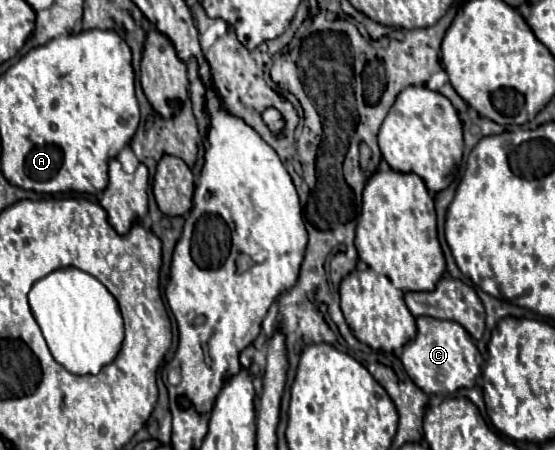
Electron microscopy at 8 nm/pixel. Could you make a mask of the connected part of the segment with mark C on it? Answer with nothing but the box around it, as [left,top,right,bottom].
[402,317,484,393]

